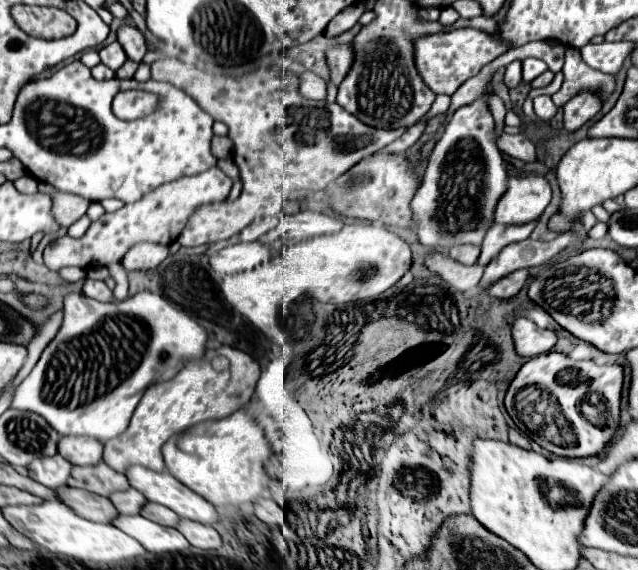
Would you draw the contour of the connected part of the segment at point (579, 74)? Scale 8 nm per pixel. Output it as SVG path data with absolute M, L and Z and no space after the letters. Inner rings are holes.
M567 48L563 74L565 74L563 86L559 92L553 94L553 102L559 108L567 104L571 96L577 96L581 90L589 90L601 100L605 100L615 92L615 76L589 68L585 62L581 62L577 48Z

